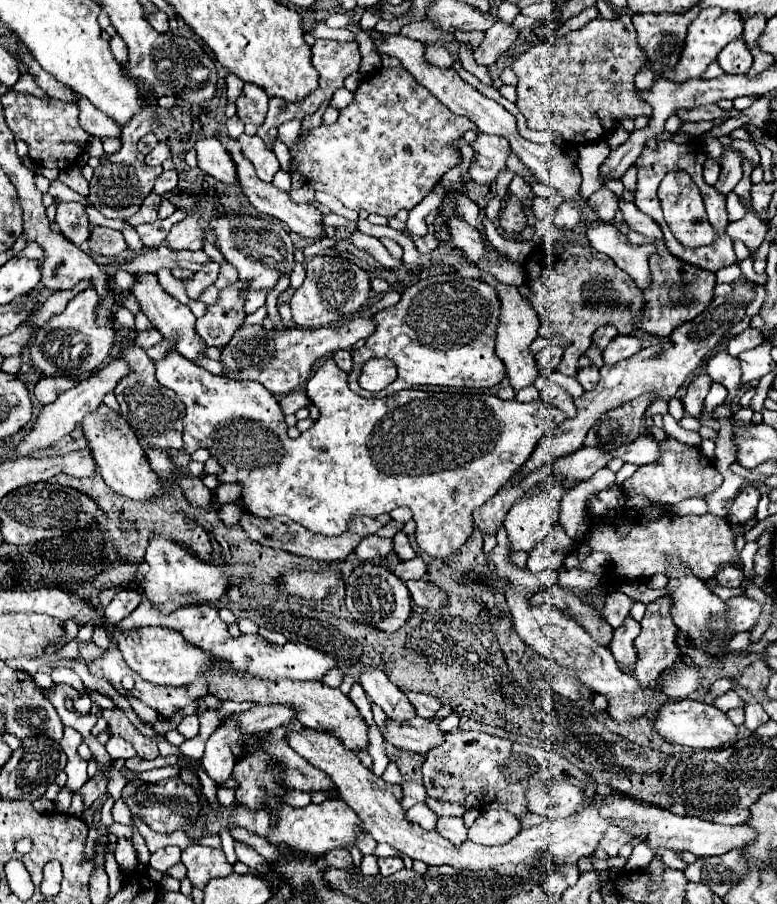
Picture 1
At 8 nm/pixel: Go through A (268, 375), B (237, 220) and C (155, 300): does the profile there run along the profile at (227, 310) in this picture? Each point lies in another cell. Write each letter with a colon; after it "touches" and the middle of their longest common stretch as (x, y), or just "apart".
A: touches (232, 335)
B: touches (245, 282)
C: touches (198, 335)

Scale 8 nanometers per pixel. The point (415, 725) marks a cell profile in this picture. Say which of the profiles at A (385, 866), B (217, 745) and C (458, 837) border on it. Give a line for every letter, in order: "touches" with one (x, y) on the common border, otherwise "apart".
A: apart
B: apart
C: apart

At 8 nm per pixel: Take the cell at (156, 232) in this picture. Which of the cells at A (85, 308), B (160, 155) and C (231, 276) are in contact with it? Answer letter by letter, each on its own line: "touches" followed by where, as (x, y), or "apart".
A: apart
B: apart
C: apart

